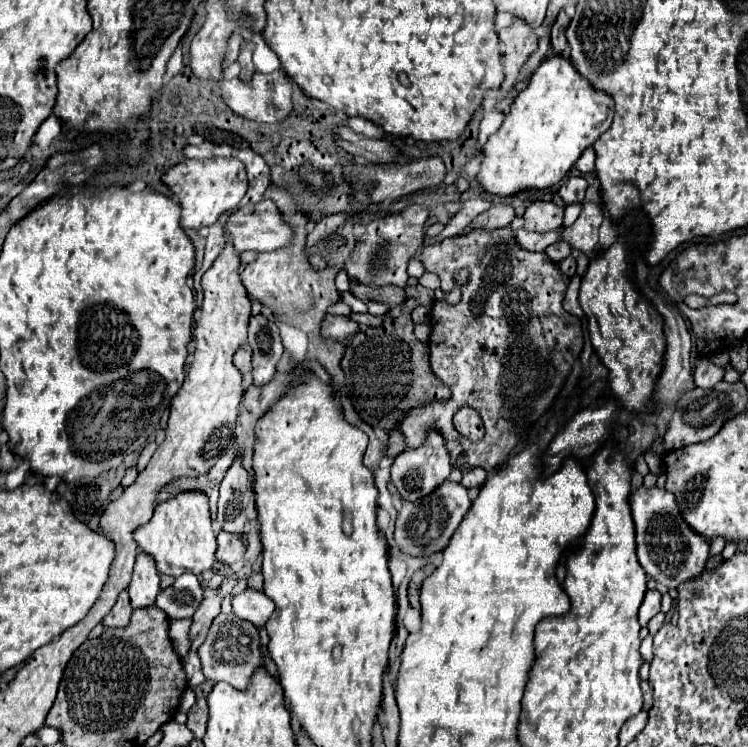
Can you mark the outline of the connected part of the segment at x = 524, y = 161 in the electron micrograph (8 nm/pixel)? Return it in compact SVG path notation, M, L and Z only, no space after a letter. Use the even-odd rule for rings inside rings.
M550 56L528 78L528 86L514 98L498 132L482 146L484 160L478 180L486 192L508 196L528 188L546 190L558 184L580 154L604 134L614 116L614 100L596 90L574 68L568 56Z

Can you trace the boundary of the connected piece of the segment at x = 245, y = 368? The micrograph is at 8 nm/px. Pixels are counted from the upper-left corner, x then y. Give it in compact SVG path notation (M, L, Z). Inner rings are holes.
M242 344L242 348L238 348L238 352L234 354L234 366L244 374L244 378L250 380L252 374L252 350L248 344Z

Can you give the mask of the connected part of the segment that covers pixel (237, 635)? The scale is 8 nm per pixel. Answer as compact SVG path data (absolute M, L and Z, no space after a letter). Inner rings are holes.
M218 614L210 626L210 632L204 644L198 648L198 656L202 662L202 672L208 680L214 682L228 682L230 686L244 690L252 672L260 666L260 638L258 628L248 624L248 620L238 620L238 616Z

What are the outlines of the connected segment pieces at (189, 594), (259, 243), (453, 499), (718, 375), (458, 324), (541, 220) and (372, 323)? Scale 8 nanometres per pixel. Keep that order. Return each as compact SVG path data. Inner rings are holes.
M182 574L176 582L160 590L156 606L168 614L168 618L190 618L202 602L202 588L194 574Z
M262 200L258 204L246 204L240 210L236 210L226 224L226 232L238 252L244 252L244 250L272 252L272 250L290 246L296 234L294 228L284 220L284 214L278 210L278 206L272 200Z
M444 480L430 496L424 496L422 500L410 502L402 500L402 508L396 518L396 530L394 530L394 540L400 546L400 550L408 556L424 556L430 558L436 552L442 552L452 534L456 532L458 524L466 516L470 508L470 494L468 490L452 480Z
M700 358L694 370L694 382L698 388L714 388L714 384L722 382L724 378L724 370L714 366L710 360Z
M512 226L494 228L494 230L472 228L472 230L466 232L466 234L458 234L458 236L452 236L452 238L446 238L446 240L442 240L442 242L424 246L422 252L420 252L420 260L422 260L426 272L438 274L438 278L440 278L440 288L442 288L444 292L450 292L452 288L458 286L456 280L454 280L454 276L456 276L458 270L466 270L466 272L470 274L470 278L468 278L468 282L466 282L464 286L460 286L460 290L462 290L462 300L460 300L460 304L448 306L446 302L436 302L436 304L432 306L432 312L430 312L430 326L432 326L430 340L428 340L428 346L430 346L430 368L432 368L434 376L438 376L438 380L442 380L442 382L450 388L452 396L450 396L450 400L438 400L438 402L430 402L430 404L424 404L424 406L410 408L410 410L404 414L404 418L398 422L396 428L404 434L404 440L406 440L406 446L408 446L408 448L418 448L418 446L424 442L426 430L428 430L428 428L436 428L436 430L440 430L440 432L444 434L446 440L450 438L450 440L458 440L458 442L462 444L464 452L468 454L468 462L466 462L464 470L470 468L470 466L482 466L484 470L492 472L492 470L498 466L498 462L504 462L504 460L510 456L510 452L514 450L514 446L516 446L516 442L518 442L518 434L524 432L524 428L530 426L528 422L538 422L538 418L548 410L548 406L554 402L554 398L556 398L558 392L562 390L566 378L570 376L572 366L574 366L578 354L582 352L582 344L584 344L584 338L582 338L582 324L580 324L580 320L578 320L576 316L568 314L568 312L562 308L562 302L564 302L564 296L566 296L566 288L568 288L570 278L564 276L564 274L560 272L558 264L552 262L552 260L546 256L546 252L526 252L524 248L518 248L518 242L514 240L514 230L512 230ZM464 404L466 404L466 406L472 406L474 410L478 410L478 414L480 414L480 418L482 418L482 422L484 422L484 428L486 428L484 438L478 440L476 444L474 444L472 440L464 438L462 434L458 434L458 430L454 428L454 422L452 422L452 416L454 416Z
M534 202L524 212L524 230L532 232L548 232L560 228L564 222L564 208L550 202Z
M350 314L350 320L367 327L377 327L382 322L380 316L373 316L372 314Z

